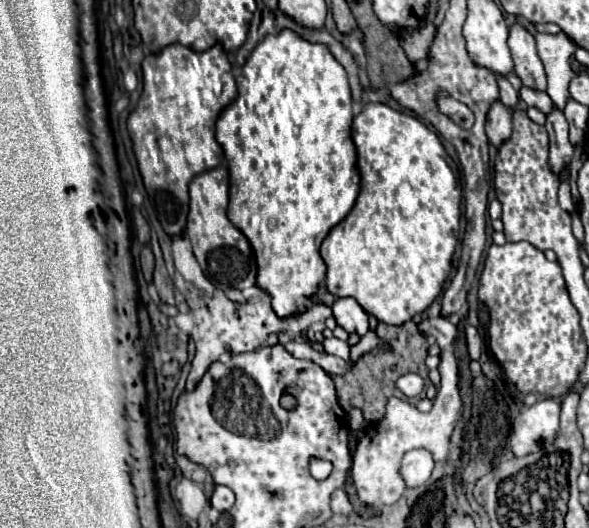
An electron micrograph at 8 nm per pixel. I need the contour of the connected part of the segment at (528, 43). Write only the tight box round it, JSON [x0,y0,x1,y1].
[507,23,547,91]

